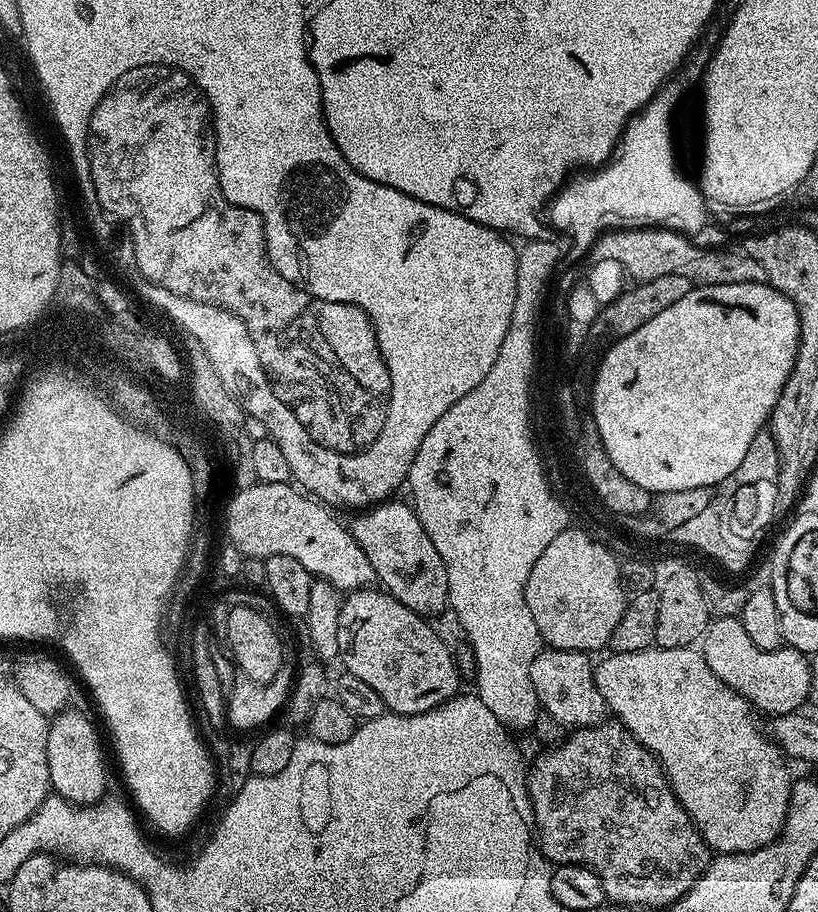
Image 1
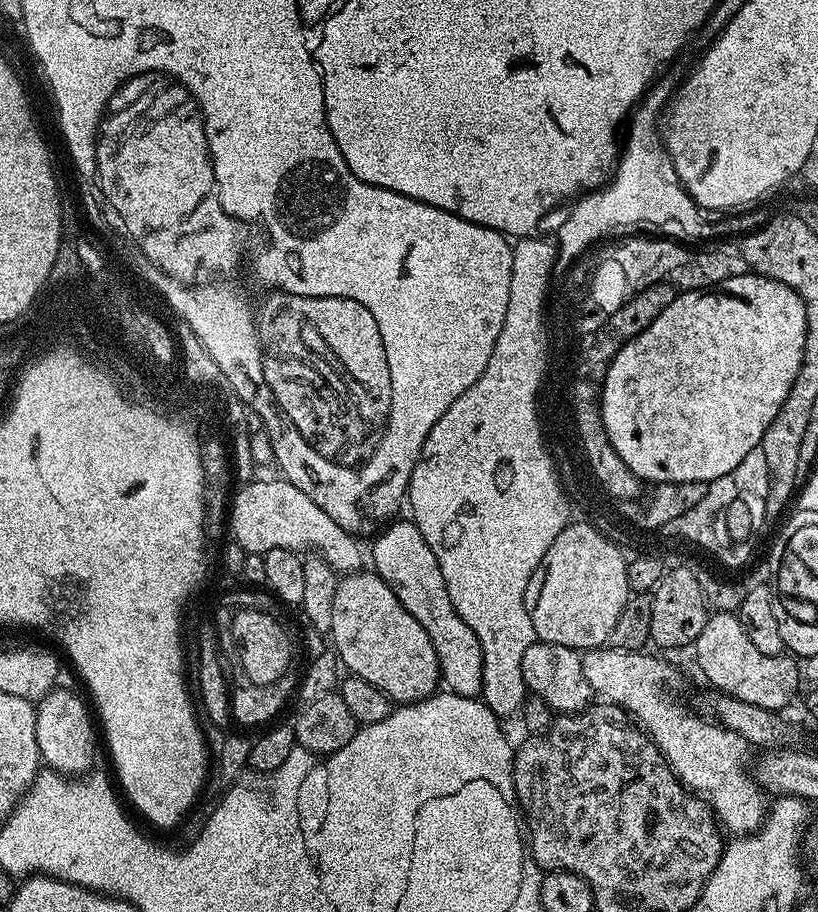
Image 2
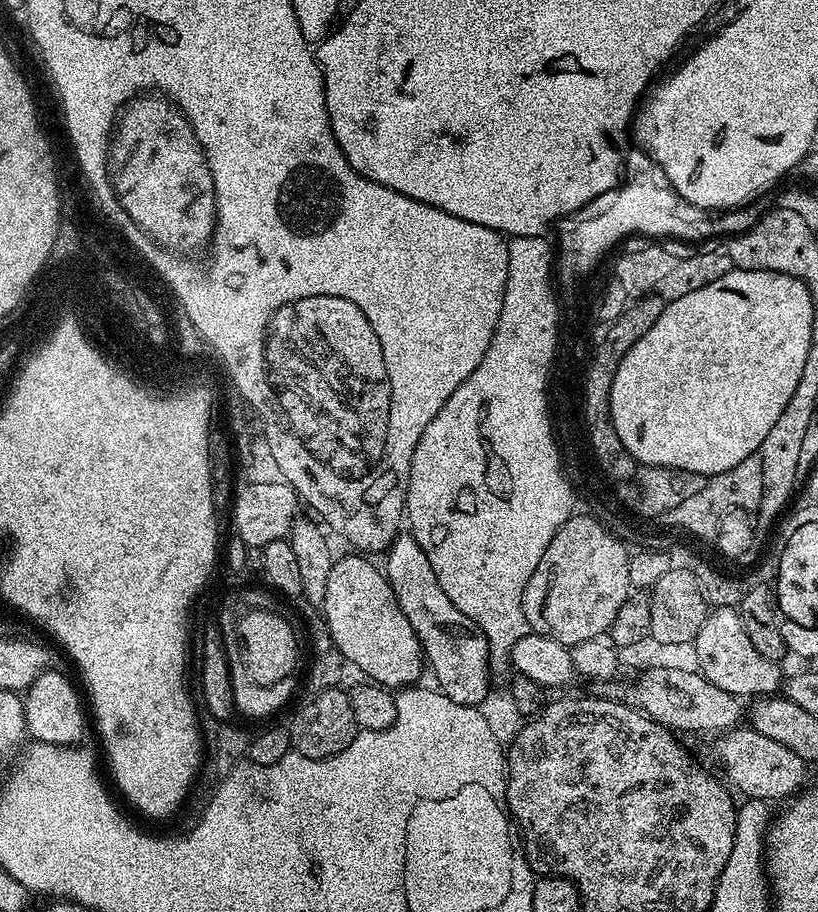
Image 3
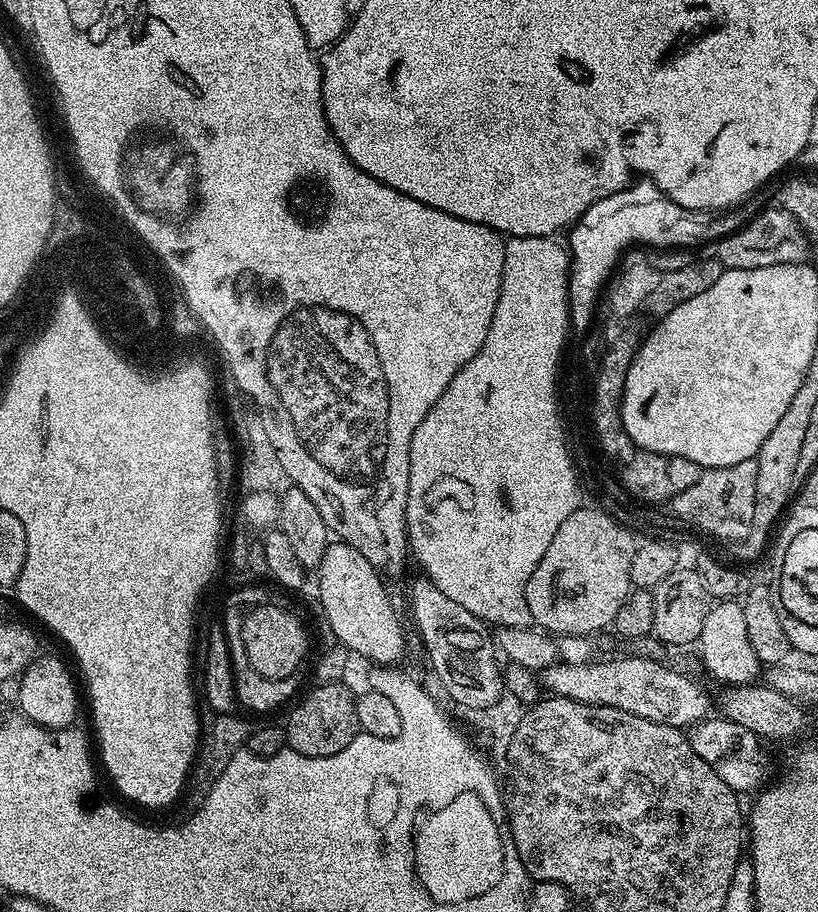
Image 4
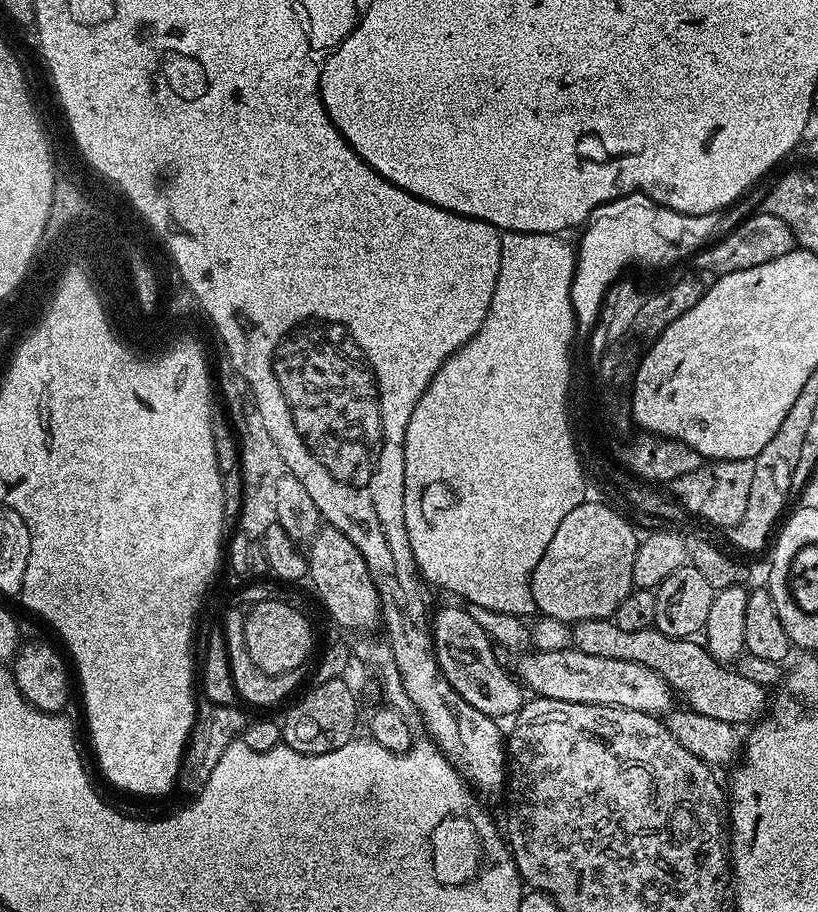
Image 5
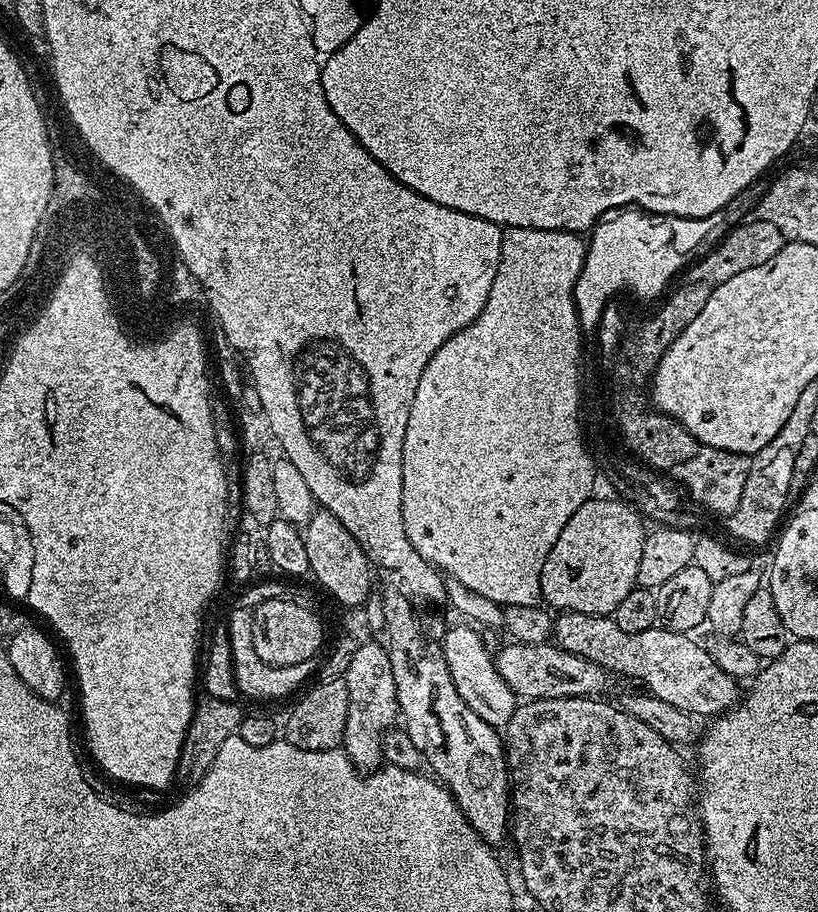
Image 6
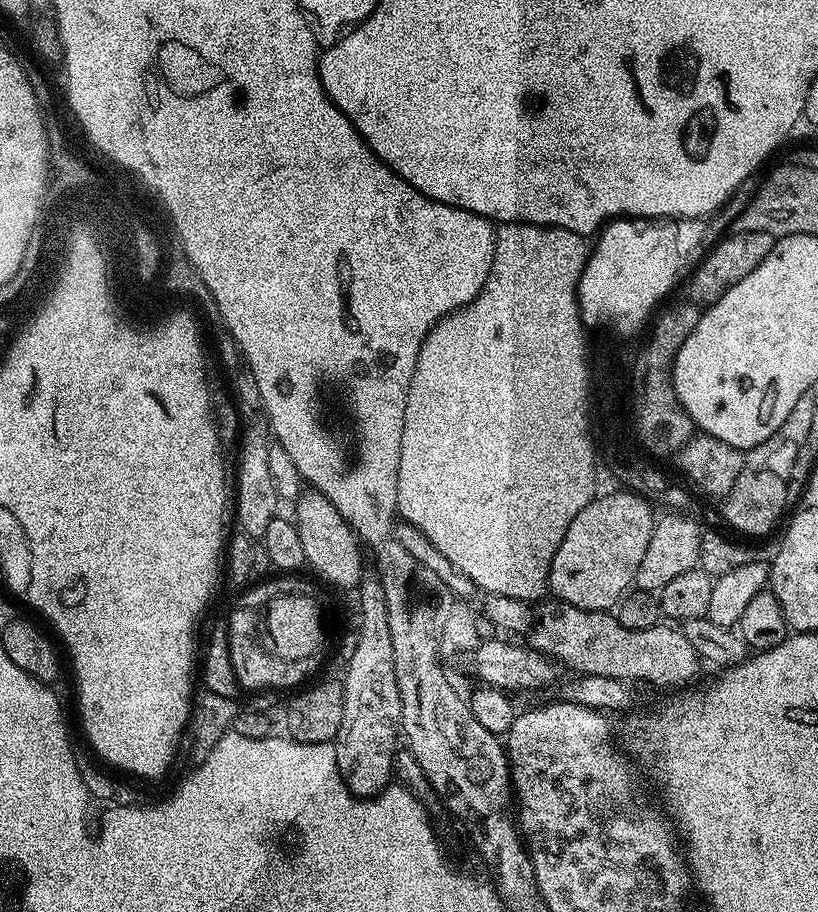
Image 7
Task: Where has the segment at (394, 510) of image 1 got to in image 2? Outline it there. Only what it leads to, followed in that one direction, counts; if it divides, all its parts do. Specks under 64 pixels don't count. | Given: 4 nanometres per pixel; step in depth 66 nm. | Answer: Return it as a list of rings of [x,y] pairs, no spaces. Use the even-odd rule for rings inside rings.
[[[410,520],[398,521],[389,523],[386,526],[389,527],[375,540],[372,552],[370,548],[373,569],[430,635],[440,662],[441,681],[447,691],[462,697],[477,697],[483,691],[481,643],[454,610],[438,560],[416,524]]]

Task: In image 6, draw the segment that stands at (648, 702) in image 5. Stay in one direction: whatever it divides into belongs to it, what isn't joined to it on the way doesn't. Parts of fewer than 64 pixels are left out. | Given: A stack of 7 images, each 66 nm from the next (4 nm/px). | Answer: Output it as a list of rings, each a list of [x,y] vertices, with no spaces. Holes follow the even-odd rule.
[[[555,643],[508,645],[496,652],[495,663],[498,674],[509,684],[510,690],[517,697],[529,700],[549,700],[550,698],[574,698],[575,696],[599,697],[600,692],[610,680],[609,673],[602,666],[590,662],[586,658],[578,658],[578,654],[570,654],[557,648]]]

